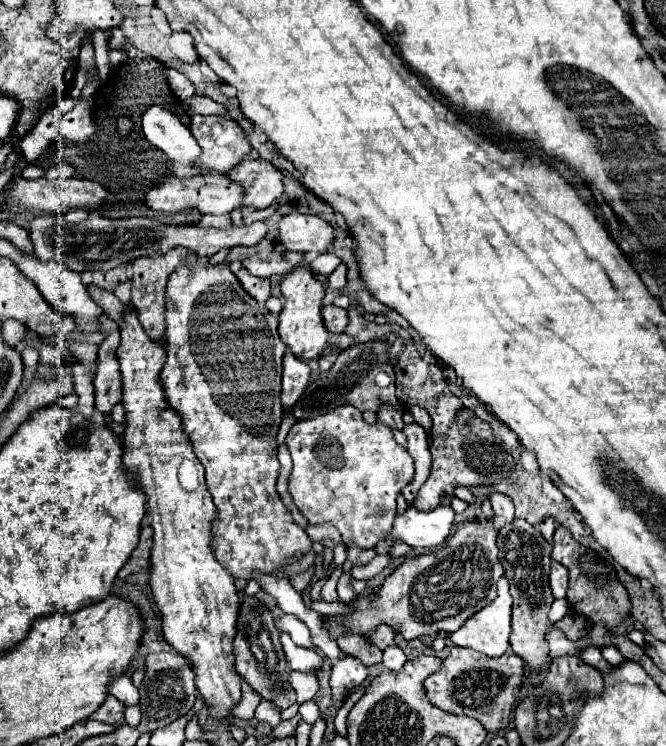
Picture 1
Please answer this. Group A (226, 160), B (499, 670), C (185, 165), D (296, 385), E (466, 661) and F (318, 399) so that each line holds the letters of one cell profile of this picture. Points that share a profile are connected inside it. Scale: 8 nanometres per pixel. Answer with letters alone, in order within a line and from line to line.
A
B E
C
D
F

